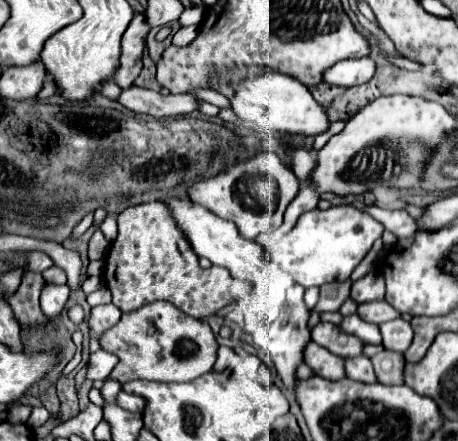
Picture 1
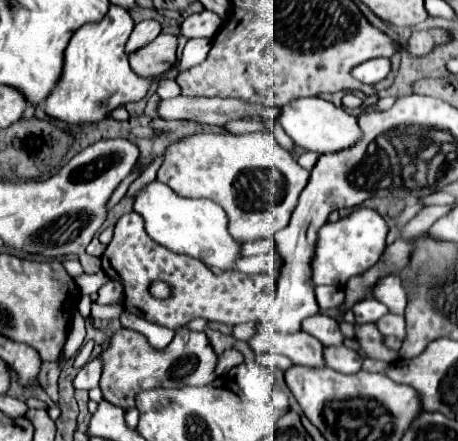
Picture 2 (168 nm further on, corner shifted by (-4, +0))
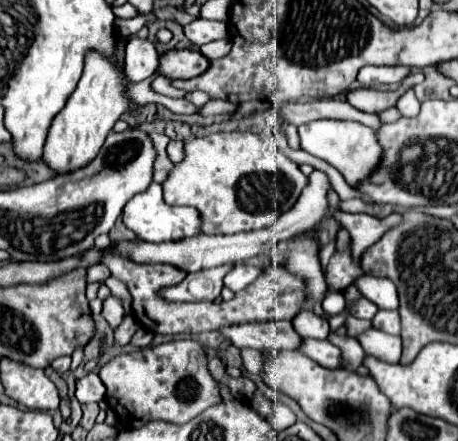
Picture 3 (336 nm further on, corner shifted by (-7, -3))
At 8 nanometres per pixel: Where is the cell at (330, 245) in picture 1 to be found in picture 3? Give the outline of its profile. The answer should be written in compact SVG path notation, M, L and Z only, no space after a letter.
M351 243L345 249L337 249L327 263L327 285L331 291L345 291L355 279L363 277L361 257L353 257Z

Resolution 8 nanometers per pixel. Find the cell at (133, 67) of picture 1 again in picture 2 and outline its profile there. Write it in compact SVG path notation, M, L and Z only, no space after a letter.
M158 34L158 38L144 46L136 56L130 56L130 66L138 76L156 76L168 72L176 64L176 36Z

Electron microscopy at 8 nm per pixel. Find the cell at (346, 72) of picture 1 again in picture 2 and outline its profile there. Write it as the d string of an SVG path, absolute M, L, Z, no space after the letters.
M374 58L374 60L366 60L364 64L358 64L352 70L352 76L364 84L376 84L380 80L384 80L390 72L390 58Z

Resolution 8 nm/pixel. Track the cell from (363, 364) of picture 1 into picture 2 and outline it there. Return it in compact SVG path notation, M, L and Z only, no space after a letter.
M324 346L324 362L342 374L356 374L362 368L362 356L346 346Z

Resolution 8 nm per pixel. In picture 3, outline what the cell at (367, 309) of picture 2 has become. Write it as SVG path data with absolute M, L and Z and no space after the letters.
M361 297L353 307L351 307L351 315L353 317L357 317L357 319L373 319L375 317L375 313L379 311L379 307L375 305L375 303L371 303L369 299L365 299L365 297Z

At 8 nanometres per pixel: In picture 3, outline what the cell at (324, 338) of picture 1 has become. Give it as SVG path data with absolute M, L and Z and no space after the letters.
M303 311L299 313L295 319L293 319L293 327L295 331L299 331L299 335L303 335L305 339L311 337L311 339L327 339L331 329L329 329L329 323L321 317L317 317L315 313L311 311Z

